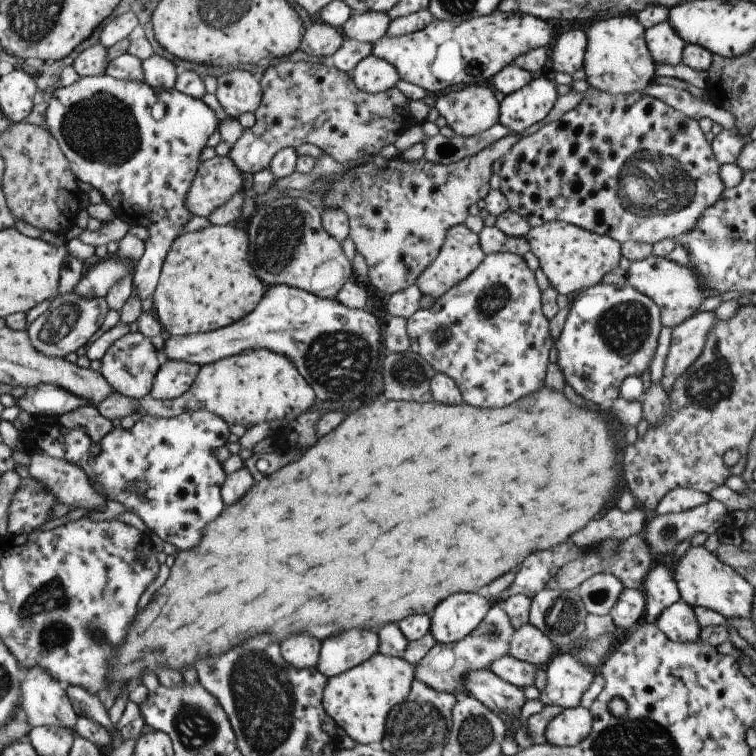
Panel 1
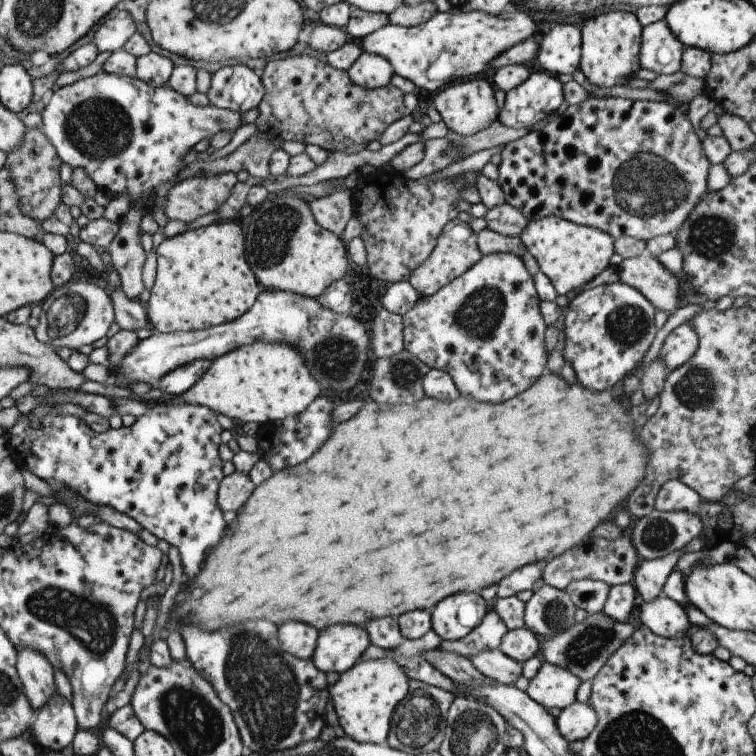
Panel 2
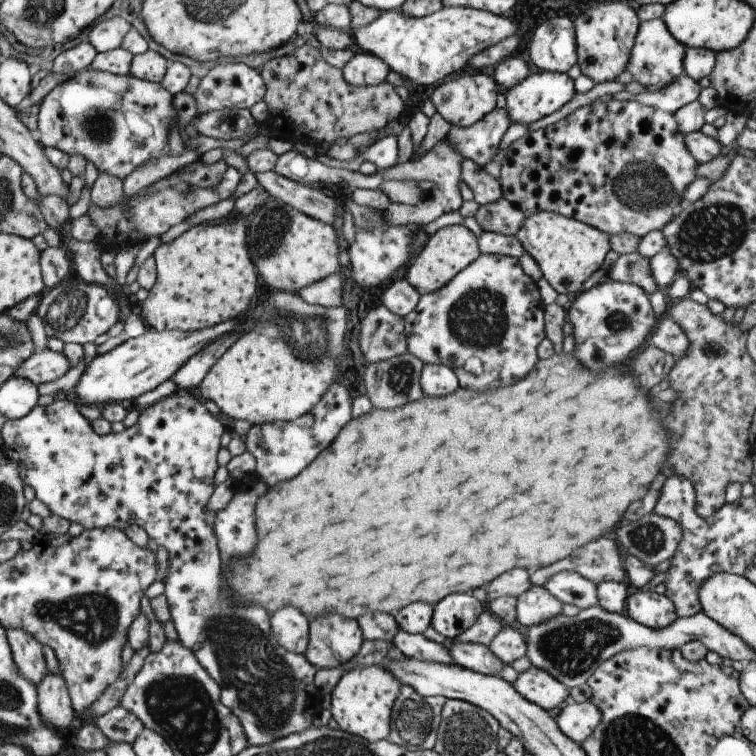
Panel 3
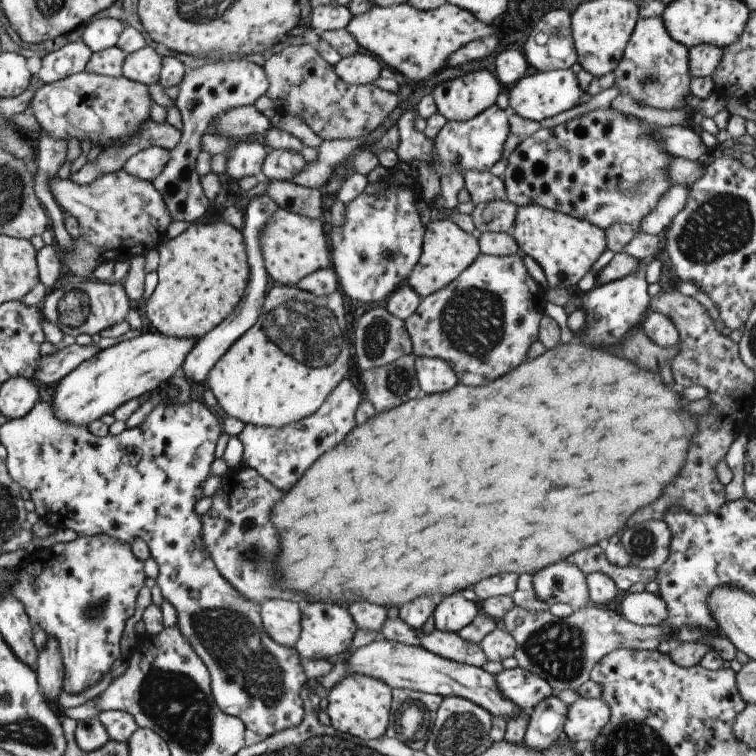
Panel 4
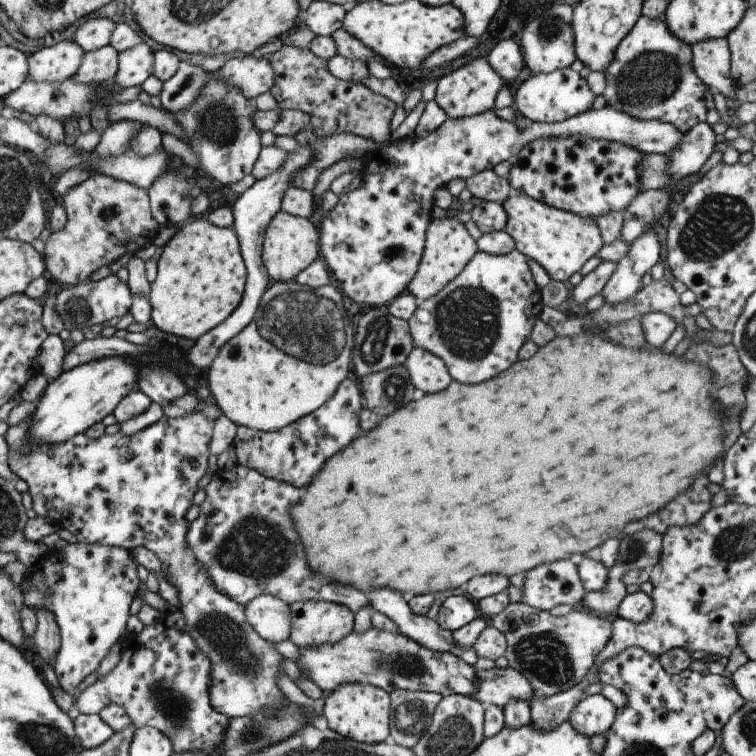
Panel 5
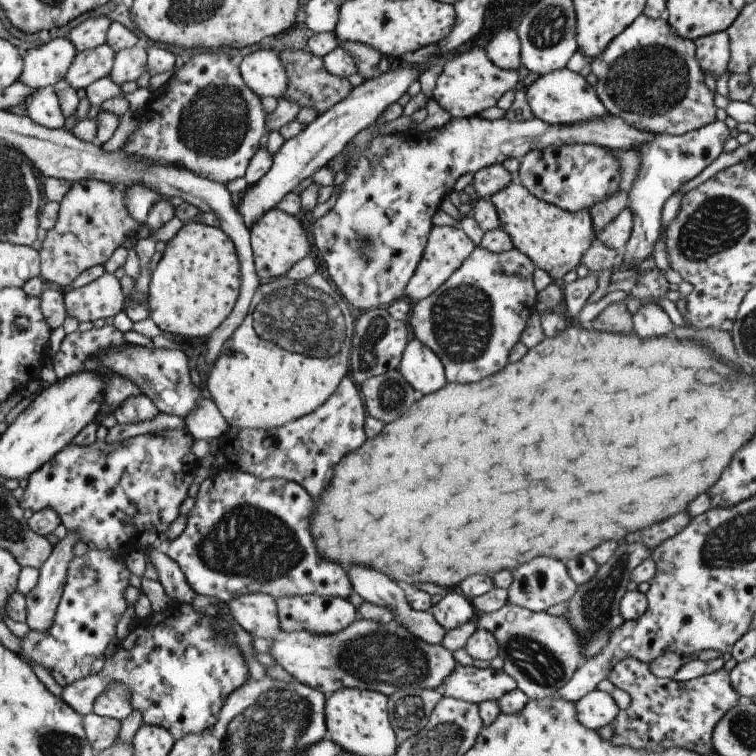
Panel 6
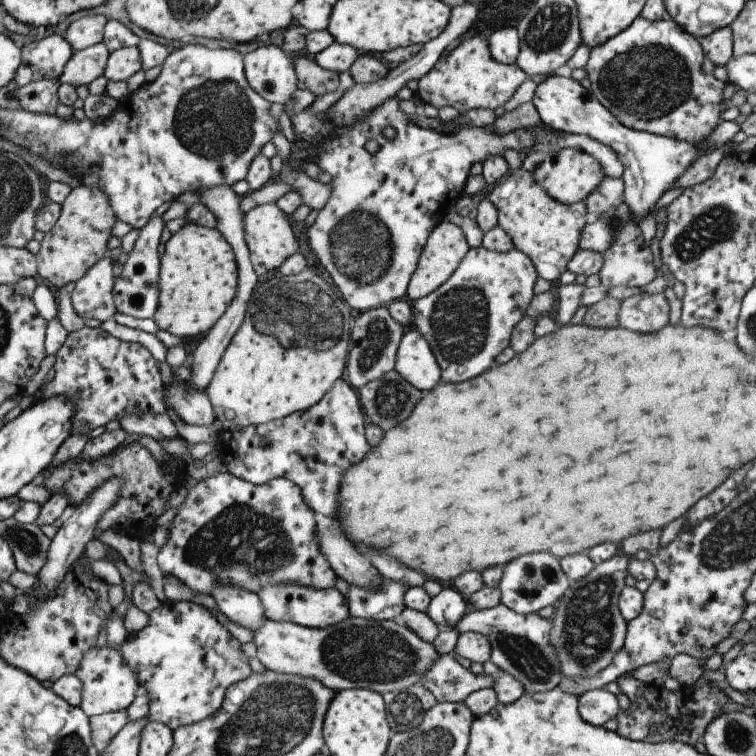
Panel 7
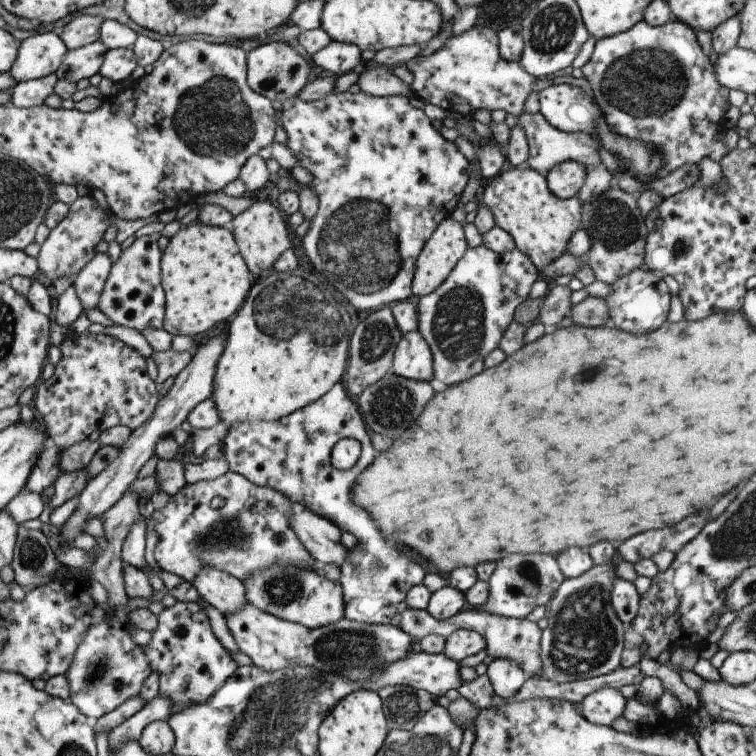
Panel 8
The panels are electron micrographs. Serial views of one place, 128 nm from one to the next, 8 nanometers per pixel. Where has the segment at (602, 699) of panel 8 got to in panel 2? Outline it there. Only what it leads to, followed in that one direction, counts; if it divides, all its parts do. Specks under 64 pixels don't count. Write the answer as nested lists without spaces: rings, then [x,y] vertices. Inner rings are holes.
[[[573,702],[557,711],[555,728],[565,738],[565,742],[572,743],[583,740],[595,728],[597,715],[587,704]]]

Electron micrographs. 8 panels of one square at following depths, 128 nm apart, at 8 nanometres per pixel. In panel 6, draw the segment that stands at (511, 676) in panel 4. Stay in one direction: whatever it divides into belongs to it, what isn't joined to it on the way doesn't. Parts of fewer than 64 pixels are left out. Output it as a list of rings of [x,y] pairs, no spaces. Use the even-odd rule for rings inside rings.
[[[457,663],[435,690],[439,690],[442,697],[479,705],[482,701],[497,701],[515,688],[515,682],[502,671],[493,671],[490,668],[478,670],[473,666],[463,667]]]

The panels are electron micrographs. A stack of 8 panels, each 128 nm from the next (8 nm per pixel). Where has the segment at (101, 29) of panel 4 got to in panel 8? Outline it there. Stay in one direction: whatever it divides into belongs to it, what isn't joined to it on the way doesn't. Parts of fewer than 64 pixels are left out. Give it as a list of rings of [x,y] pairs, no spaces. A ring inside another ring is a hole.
[[[75,16],[63,26],[59,39],[66,49],[77,49],[98,41],[98,31],[102,18],[97,16]]]

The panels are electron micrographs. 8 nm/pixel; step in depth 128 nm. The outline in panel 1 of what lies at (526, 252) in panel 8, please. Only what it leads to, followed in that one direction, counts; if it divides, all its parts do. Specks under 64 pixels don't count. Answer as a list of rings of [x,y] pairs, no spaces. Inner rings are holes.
[[[545,222],[530,228],[523,236],[539,262],[538,267],[547,278],[551,288],[559,294],[573,294],[600,283],[603,276],[617,268],[621,258],[620,244],[610,236],[583,230],[563,222]]]

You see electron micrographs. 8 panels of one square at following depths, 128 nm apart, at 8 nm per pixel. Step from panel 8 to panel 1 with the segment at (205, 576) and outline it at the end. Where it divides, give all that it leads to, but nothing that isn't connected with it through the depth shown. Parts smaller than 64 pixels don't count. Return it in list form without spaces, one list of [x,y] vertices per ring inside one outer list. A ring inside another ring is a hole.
[[[291,634],[281,644],[283,660],[293,666],[295,670],[315,668],[319,656],[319,640],[311,638],[309,634]]]

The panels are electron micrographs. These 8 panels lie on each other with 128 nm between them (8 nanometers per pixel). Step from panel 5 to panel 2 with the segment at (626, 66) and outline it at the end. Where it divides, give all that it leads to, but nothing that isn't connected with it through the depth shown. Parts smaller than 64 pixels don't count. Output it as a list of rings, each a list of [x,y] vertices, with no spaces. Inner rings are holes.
[[[664,19],[642,26],[639,66],[655,74],[673,74],[680,70],[684,45],[671,34]]]

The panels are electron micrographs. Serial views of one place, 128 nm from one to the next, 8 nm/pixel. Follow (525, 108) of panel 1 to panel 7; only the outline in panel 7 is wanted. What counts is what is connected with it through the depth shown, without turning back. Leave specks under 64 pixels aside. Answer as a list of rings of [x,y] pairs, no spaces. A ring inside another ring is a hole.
[[[551,76],[537,84],[531,102],[539,114],[540,123],[545,128],[557,133],[587,136],[614,153],[622,167],[620,180],[624,185],[623,203],[632,214],[632,220],[636,222],[636,225],[643,216],[650,213],[649,209],[655,201],[671,188],[672,183],[695,158],[720,148],[731,141],[740,130],[739,125],[734,121],[720,120],[711,135],[699,147],[693,147],[673,138],[635,131],[622,126],[607,110],[604,110],[589,90],[584,89],[570,77],[563,78],[563,76]]]

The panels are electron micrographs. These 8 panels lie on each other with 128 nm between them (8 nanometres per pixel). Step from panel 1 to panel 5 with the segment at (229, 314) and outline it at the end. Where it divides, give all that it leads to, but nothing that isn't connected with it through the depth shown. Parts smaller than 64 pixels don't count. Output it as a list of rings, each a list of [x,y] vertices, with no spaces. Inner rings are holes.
[[[197,218],[179,230],[161,248],[157,271],[150,283],[150,322],[157,330],[197,340],[221,324],[239,304],[246,272],[232,227],[219,227]]]

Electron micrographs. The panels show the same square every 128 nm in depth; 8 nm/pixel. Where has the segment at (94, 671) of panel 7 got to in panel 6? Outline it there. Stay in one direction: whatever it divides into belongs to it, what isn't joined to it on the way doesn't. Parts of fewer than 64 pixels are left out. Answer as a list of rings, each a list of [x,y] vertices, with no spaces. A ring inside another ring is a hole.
[[[111,683],[95,698],[91,712],[121,722],[132,710],[128,687],[122,683]]]

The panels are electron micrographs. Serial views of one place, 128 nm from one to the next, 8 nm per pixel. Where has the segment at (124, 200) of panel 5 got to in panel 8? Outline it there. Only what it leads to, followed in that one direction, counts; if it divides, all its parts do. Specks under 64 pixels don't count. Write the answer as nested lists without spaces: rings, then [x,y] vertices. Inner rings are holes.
[[[89,194],[85,197],[79,196],[69,207],[65,218],[50,230],[49,236],[43,244],[36,257],[38,270],[51,282],[58,277],[75,276],[85,267],[94,256],[96,244],[102,240],[103,232],[109,224],[103,212],[97,207]]]

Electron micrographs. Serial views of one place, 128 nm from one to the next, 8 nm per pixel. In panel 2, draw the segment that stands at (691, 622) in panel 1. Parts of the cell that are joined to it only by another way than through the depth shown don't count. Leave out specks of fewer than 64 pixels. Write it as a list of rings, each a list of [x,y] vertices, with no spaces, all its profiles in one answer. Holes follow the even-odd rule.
[[[663,592],[651,602],[638,601],[635,613],[641,625],[663,638],[683,637],[690,629],[684,607]]]

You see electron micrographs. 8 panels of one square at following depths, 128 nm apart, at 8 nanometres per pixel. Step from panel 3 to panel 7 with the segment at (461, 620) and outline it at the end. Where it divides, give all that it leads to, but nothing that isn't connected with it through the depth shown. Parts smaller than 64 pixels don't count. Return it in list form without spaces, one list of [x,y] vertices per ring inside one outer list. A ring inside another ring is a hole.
[[[442,588],[437,596],[430,598],[426,616],[437,630],[450,630],[469,610],[467,602],[453,588]]]

